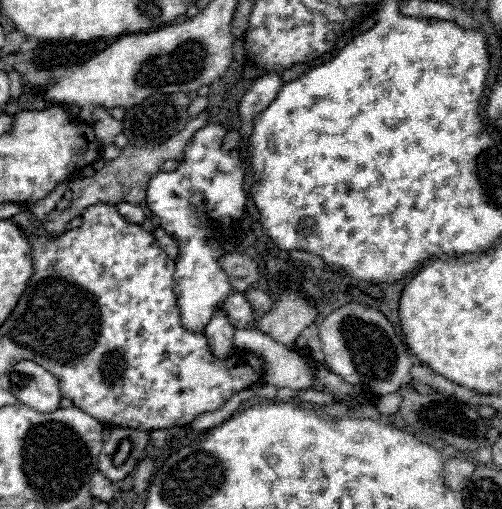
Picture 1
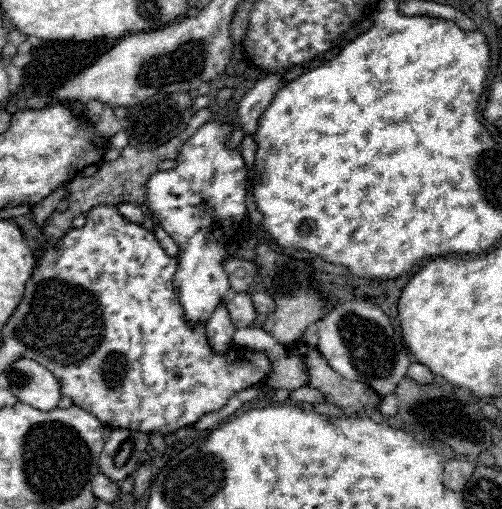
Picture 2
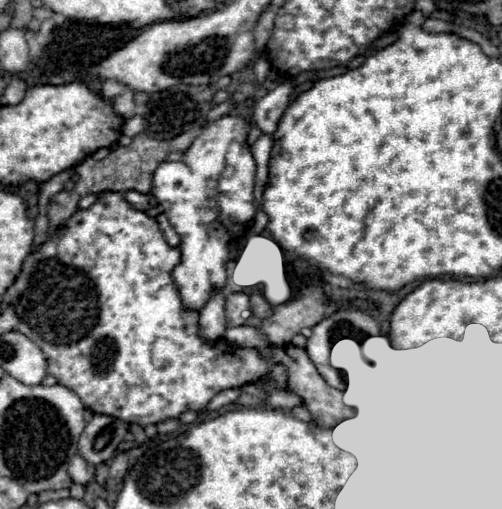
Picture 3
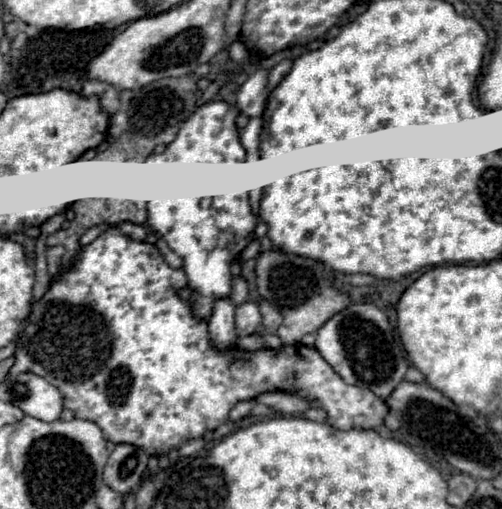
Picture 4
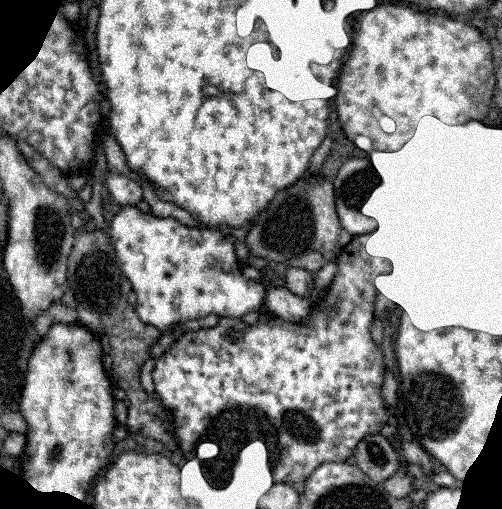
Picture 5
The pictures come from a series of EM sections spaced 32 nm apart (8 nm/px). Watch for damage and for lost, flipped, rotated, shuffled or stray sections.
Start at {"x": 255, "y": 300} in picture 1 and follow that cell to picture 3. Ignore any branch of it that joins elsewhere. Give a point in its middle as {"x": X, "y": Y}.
{"x": 262, "y": 310}

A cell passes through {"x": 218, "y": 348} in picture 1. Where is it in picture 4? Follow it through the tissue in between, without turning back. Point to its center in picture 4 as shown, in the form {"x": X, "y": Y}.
{"x": 221, "y": 325}

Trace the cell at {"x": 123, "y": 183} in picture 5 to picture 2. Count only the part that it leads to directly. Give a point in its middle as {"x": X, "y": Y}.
{"x": 251, "y": 107}

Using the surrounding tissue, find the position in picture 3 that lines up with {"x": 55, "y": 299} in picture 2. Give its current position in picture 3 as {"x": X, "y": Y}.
{"x": 51, "y": 277}

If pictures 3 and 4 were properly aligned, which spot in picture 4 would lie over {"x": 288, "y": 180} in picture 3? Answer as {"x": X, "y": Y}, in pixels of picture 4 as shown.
{"x": 280, "y": 186}

